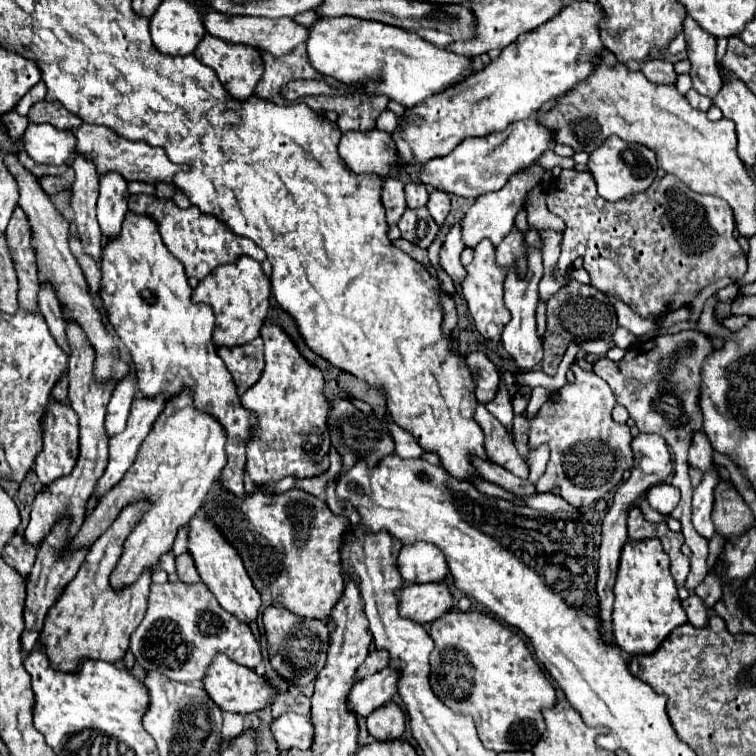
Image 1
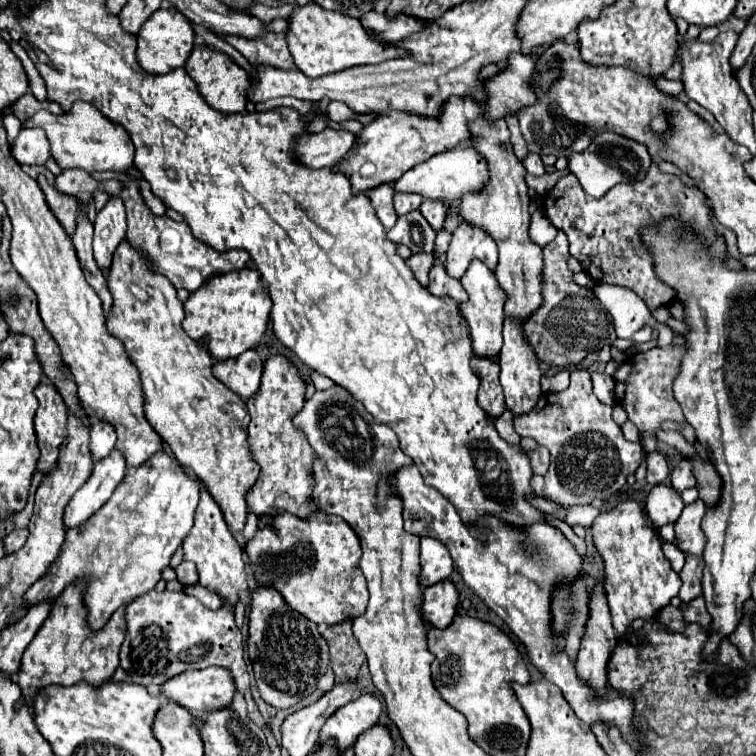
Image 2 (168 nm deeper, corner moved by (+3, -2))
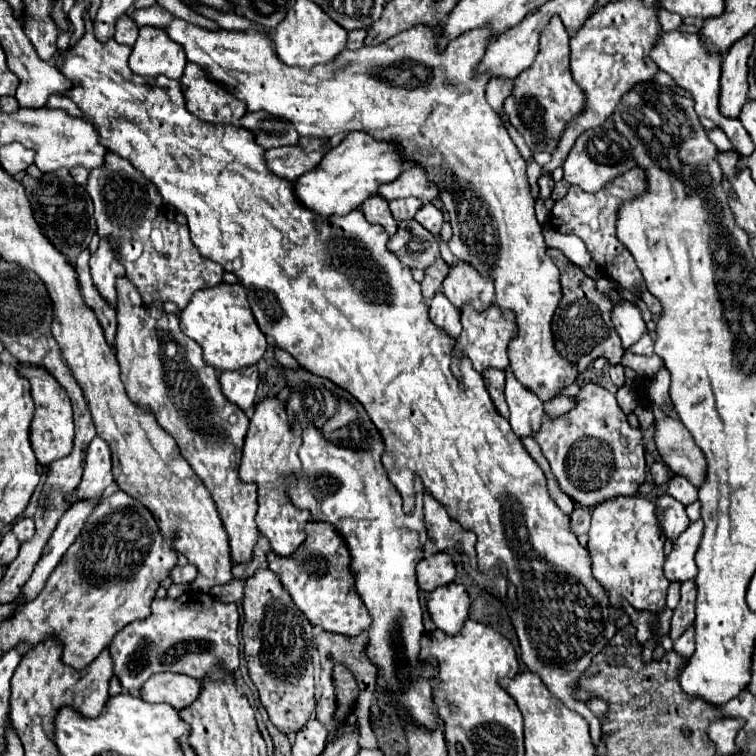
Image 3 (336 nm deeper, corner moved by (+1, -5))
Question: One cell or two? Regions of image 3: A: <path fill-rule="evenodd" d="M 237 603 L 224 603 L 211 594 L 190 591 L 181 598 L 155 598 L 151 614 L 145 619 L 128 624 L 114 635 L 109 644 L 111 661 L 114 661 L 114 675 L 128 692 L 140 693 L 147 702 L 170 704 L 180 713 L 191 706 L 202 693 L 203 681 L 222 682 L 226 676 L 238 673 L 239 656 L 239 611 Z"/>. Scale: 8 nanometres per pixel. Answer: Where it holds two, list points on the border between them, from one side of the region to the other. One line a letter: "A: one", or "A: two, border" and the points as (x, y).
A: two, border (202, 681), (191, 675), (164, 671), (152, 675), (141, 686), (140, 693)

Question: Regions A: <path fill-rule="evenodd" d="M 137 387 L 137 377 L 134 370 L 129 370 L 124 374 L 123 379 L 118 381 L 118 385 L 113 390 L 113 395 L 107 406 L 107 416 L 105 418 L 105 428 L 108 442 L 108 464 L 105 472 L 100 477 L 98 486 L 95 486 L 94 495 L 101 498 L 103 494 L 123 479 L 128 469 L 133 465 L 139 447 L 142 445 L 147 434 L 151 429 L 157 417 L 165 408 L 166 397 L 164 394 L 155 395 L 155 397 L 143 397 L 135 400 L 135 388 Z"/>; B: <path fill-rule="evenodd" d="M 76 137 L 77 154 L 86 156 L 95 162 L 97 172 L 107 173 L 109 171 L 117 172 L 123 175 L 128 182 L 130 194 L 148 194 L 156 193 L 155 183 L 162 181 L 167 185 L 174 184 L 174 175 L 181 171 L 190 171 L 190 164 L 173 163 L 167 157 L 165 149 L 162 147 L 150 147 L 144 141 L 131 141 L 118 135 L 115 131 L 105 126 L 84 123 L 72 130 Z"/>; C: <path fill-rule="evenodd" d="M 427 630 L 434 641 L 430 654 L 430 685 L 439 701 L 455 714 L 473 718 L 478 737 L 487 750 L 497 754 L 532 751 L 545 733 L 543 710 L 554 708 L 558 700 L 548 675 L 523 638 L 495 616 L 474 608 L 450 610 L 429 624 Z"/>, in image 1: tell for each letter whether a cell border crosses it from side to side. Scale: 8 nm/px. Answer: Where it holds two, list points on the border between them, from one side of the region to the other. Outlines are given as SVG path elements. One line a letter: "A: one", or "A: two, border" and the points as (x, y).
A: two, border (134, 399), (130, 404), (125, 427), (109, 438)
B: two, border (128, 182), (142, 181), (154, 185)
C: one

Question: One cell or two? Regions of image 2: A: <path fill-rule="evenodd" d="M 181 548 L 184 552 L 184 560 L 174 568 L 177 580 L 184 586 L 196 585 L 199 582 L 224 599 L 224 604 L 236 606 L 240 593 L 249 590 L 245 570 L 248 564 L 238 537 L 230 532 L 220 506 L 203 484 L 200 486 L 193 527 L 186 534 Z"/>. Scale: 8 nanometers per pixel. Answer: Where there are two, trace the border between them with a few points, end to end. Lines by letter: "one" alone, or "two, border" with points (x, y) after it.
A: two, border (184, 560), (189, 560), (195, 565), (199, 581)

